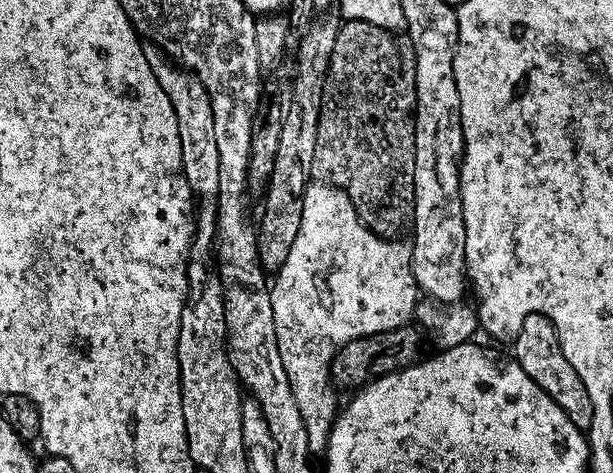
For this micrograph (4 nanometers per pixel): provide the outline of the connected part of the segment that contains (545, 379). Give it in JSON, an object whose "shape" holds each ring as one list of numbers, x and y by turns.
{"shape":[[546,315,526,317,523,329,519,329,519,333,511,340,511,347,512,358,516,359,523,373,527,373,527,377,531,377,531,381,535,381,535,385,539,385,539,389,543,389,543,393,547,393,547,397,551,397,551,401,555,401,555,405,559,405,559,409,563,409,563,413,571,417,575,426,587,429,593,420,591,397,587,394,579,373,575,373,571,361,563,357,557,330,555,325,551,325,549,318]]}

